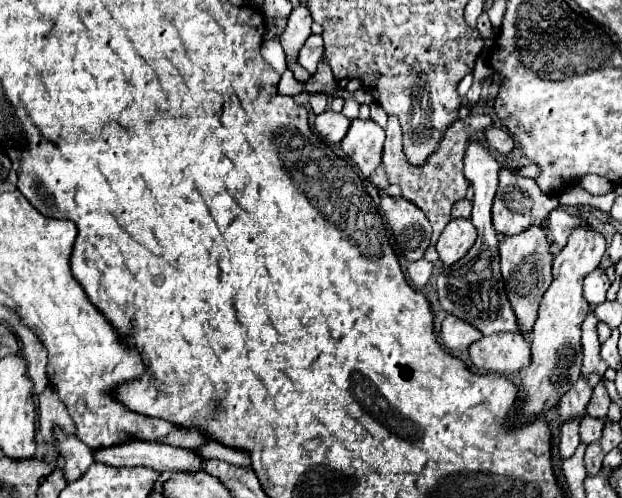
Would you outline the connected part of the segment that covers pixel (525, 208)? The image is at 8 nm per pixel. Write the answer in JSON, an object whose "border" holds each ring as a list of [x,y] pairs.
{"border":[[[509,164],[501,166],[501,170],[499,170],[499,188],[497,188],[493,210],[491,210],[493,228],[499,234],[511,236],[511,234],[523,232],[531,224],[541,224],[549,216],[549,212],[555,210],[557,206],[559,206],[559,198],[557,196],[545,196],[545,192],[539,190],[539,186],[535,184],[533,178],[523,178],[523,176],[515,174],[515,168],[509,166]]]}

